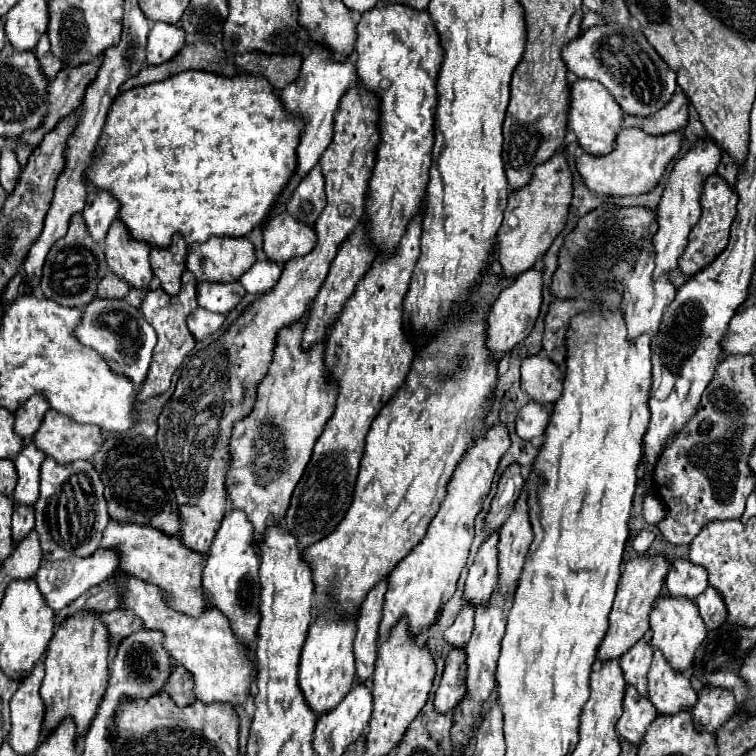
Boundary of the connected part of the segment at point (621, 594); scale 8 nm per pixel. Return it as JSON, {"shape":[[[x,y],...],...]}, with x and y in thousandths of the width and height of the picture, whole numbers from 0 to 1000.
{"shape":[[[853,731],[853,734],[845,734],[845,737],[832,739],[827,745],[821,771],[816,776],[813,798],[811,798],[808,811],[806,811],[806,835],[803,835],[800,845],[798,845],[798,851],[792,853],[792,874],[821,869],[829,858],[835,858],[856,837],[856,832],[858,832],[858,811],[861,811],[866,795],[874,787],[877,769],[882,763],[885,750],[888,750],[888,742],[877,731],[872,731],[872,734]]]}

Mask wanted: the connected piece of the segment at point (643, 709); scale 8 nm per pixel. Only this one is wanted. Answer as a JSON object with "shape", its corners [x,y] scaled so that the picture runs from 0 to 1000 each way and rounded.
{"shape":[[[837,906],[829,909],[829,922],[824,927],[824,946],[816,956],[819,972],[824,972],[835,985],[845,988],[845,980],[851,980],[861,954],[869,948],[866,933],[856,922],[848,922]]]}

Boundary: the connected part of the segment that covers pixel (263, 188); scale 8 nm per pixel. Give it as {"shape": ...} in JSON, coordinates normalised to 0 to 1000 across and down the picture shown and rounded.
{"shape":[[[234,97],[218,107],[165,120],[149,134],[115,234],[120,245],[144,250],[157,263],[157,287],[181,319],[221,327],[231,308],[239,308],[247,324],[295,311],[324,313],[356,287],[366,261],[390,231],[398,173],[401,155],[380,149],[351,102]]]}

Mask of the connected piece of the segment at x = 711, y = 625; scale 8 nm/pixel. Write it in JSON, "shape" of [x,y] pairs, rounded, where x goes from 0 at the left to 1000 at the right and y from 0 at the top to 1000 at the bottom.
{"shape":[[[935,776],[922,792],[919,792],[927,816],[935,827],[935,832],[948,832],[951,827],[956,827],[962,821],[962,803],[956,790],[951,787],[951,782],[946,776]]]}

